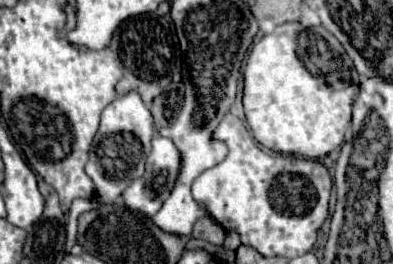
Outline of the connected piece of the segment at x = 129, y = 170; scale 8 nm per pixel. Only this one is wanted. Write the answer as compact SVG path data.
M137 92L115 98L103 110L99 130L89 148L89 162L85 164L85 172L95 184L95 200L113 204L135 178L141 178L141 174L145 172L145 160L149 156L153 136L153 116Z

